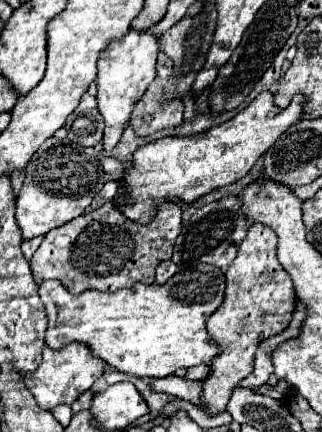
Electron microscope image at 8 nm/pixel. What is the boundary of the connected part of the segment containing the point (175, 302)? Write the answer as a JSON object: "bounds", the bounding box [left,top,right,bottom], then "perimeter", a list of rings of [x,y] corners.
{"bounds":[38,265,224,379],"perimeter":[[[196,265],[196,267],[180,269],[164,285],[134,283],[134,287],[118,289],[114,293],[102,293],[102,291],[90,289],[74,295],[54,279],[54,281],[42,281],[38,285],[38,293],[48,313],[46,345],[50,349],[60,349],[72,341],[86,343],[96,357],[104,359],[114,369],[136,377],[144,377],[144,379],[166,377],[166,375],[174,375],[180,367],[188,369],[194,365],[210,363],[210,359],[218,353],[218,347],[210,339],[204,325],[210,313],[218,309],[218,305],[224,299],[224,273],[216,267]]]}

